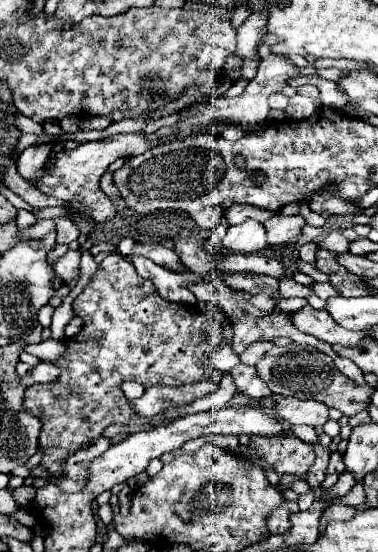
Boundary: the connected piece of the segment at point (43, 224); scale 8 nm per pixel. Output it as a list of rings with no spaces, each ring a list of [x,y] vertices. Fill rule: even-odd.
[[[39,220],[35,226],[21,230],[23,238],[45,238],[49,232],[55,232],[55,222],[53,220]]]

